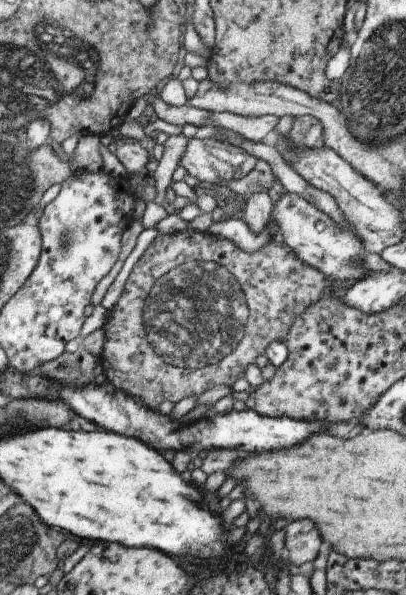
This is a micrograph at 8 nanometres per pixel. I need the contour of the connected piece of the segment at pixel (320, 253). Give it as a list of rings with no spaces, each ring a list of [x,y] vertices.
[[[283,194],[281,200],[275,202],[269,222],[277,228],[279,240],[285,242],[305,264],[317,268],[319,272],[325,274],[325,278],[331,278],[335,286],[343,288],[345,280],[359,280],[369,274],[369,270],[361,270],[353,264],[355,258],[365,256],[363,244],[347,230],[339,230],[329,216],[325,216],[321,210],[317,210],[313,204],[305,202],[297,194]]]

